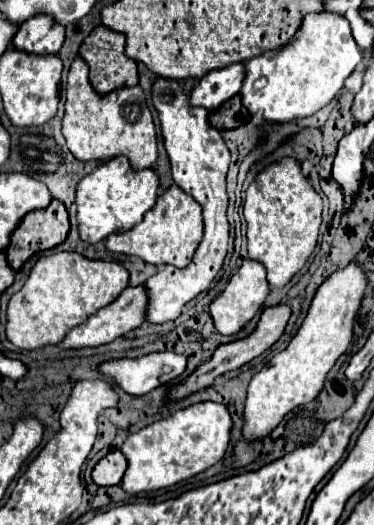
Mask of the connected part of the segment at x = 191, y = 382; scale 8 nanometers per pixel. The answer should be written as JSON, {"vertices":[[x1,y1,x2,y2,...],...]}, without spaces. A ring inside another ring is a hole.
{"vertices":[[277,304,277,306,265,308,263,314,261,314,259,324,255,326,255,330,253,330,249,336,217,346,217,350,215,350,215,354,211,356,211,360,203,362,193,374,189,374,185,380,181,380,179,384,173,384,173,386,169,388,169,392,167,392,167,402,177,402,177,400,183,400,185,396,189,396,189,394,193,394,193,392,199,392,199,390,203,390,203,388,209,388,209,386,215,382,215,378,223,376,225,372,237,370,237,368,241,368,243,364,247,364,247,362,251,362,253,358,257,358,259,354,263,354,269,346,273,346,273,344,279,340,279,336,281,336,283,330,285,330,285,324,287,324,289,316,291,316,291,310,289,310,287,304]]}

